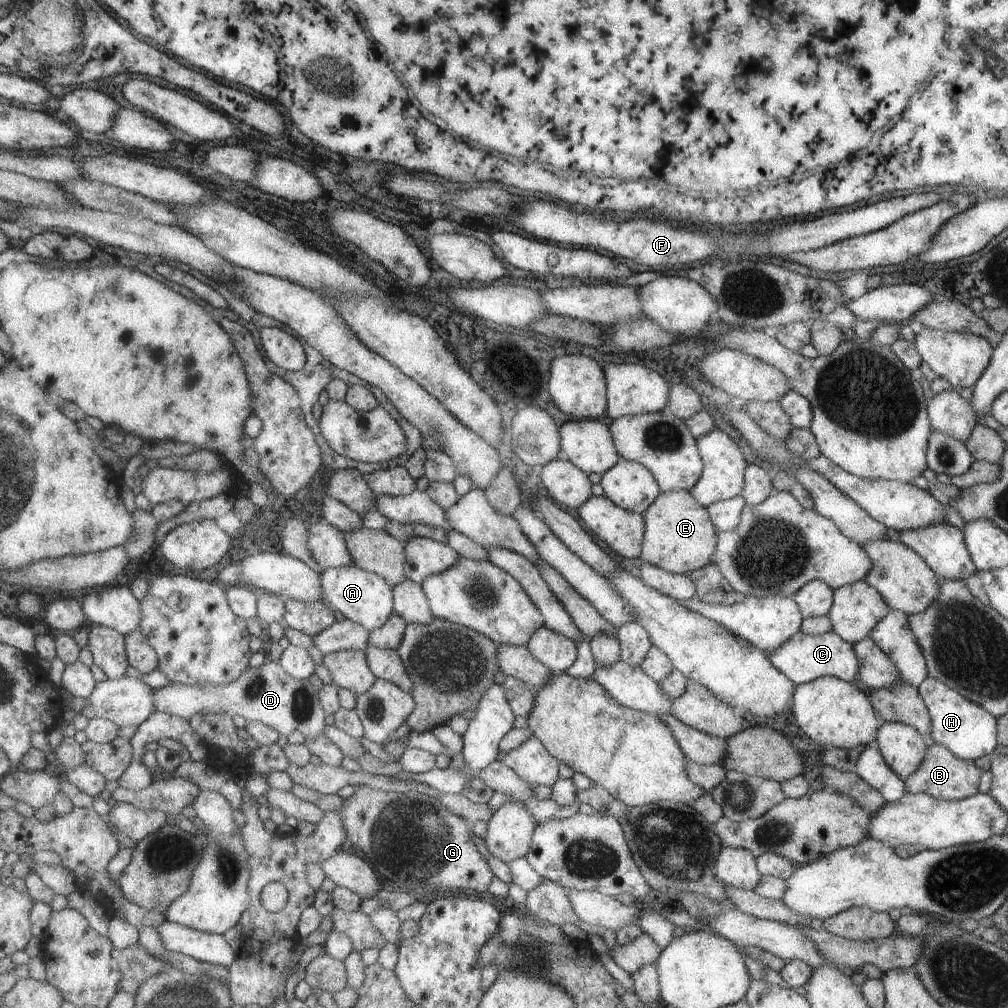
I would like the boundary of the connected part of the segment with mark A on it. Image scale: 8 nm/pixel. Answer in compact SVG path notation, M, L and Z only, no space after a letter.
M355 564L328 568L322 573L322 584L326 601L337 608L345 618L365 626L367 630L383 628L395 613L394 587L377 572L363 570Z

